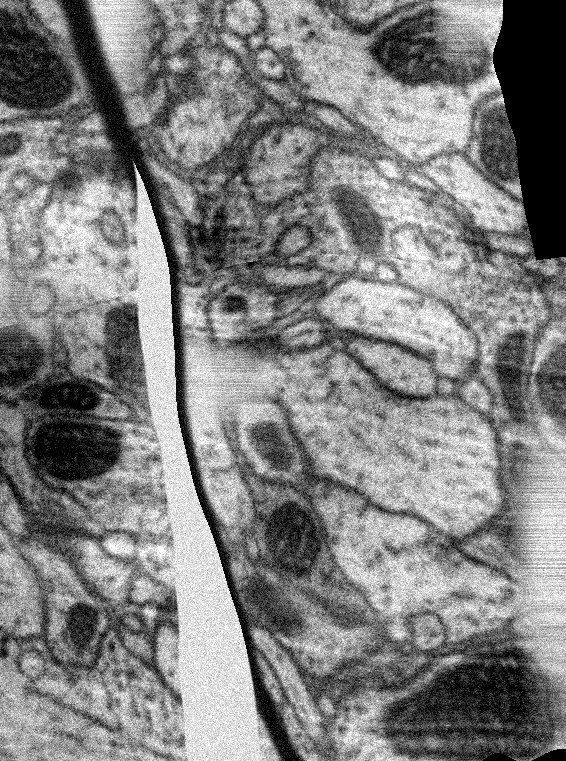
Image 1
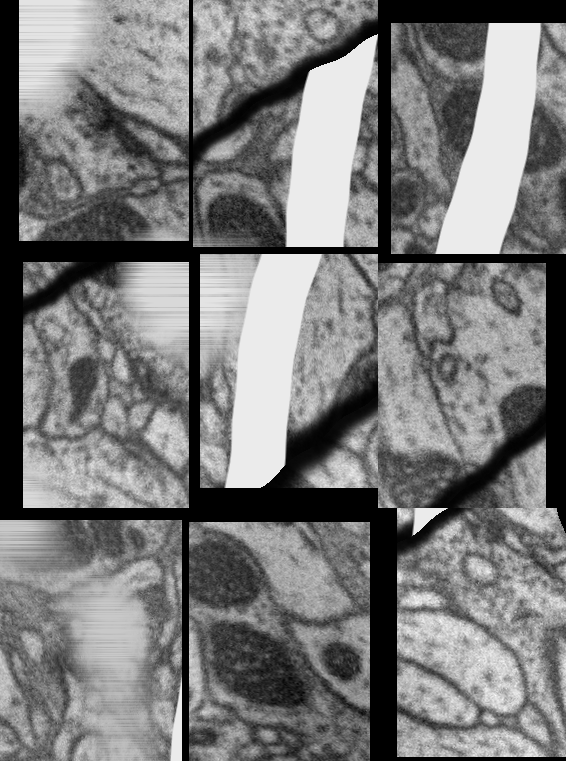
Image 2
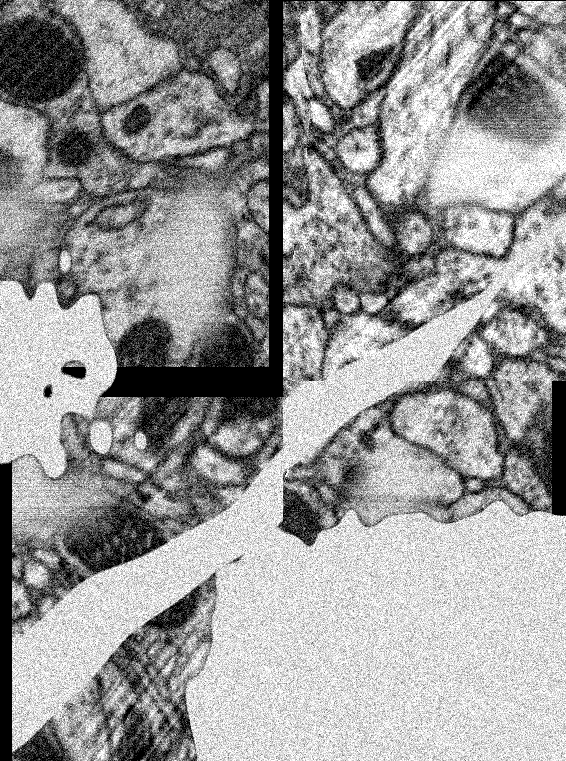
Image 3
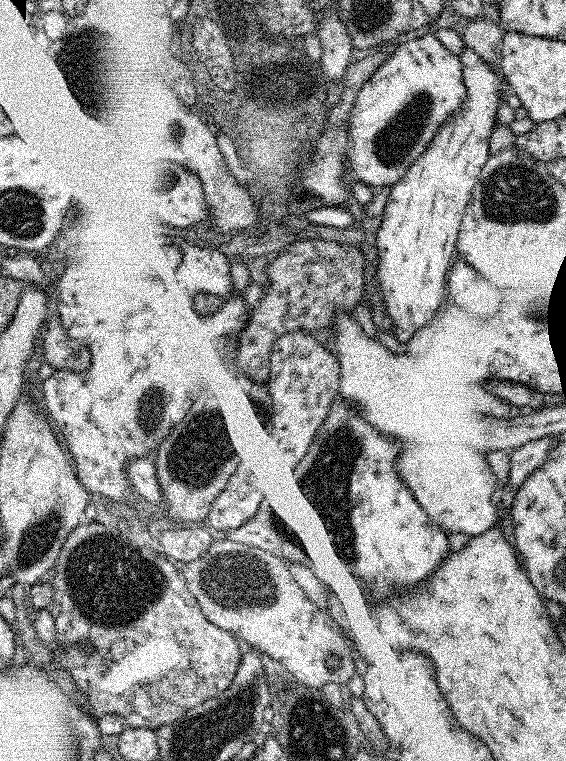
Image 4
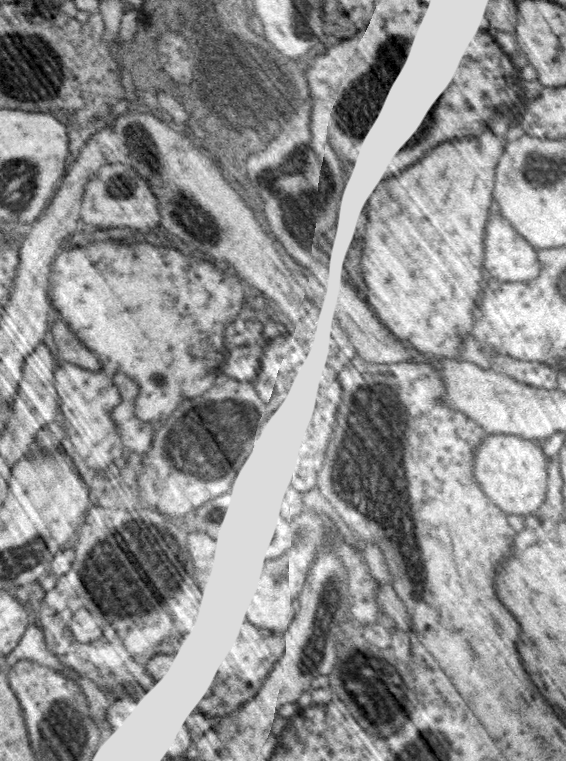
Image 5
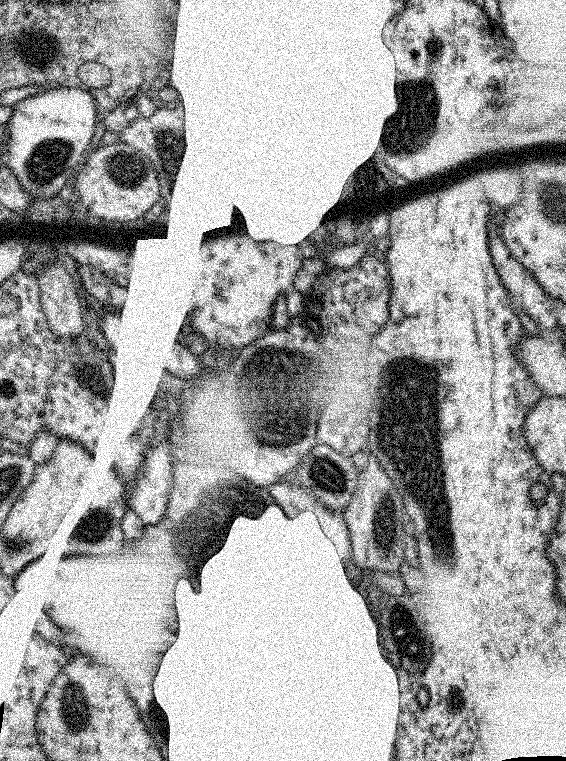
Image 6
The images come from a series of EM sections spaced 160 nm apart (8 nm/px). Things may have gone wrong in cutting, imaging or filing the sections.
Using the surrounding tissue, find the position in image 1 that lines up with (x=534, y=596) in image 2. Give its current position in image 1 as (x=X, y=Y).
(x=496, y=271)

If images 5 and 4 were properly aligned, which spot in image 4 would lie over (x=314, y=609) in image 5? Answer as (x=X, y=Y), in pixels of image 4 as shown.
(x=262, y=646)

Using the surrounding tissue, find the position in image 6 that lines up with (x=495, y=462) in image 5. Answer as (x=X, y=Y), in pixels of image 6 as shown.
(x=531, y=417)

